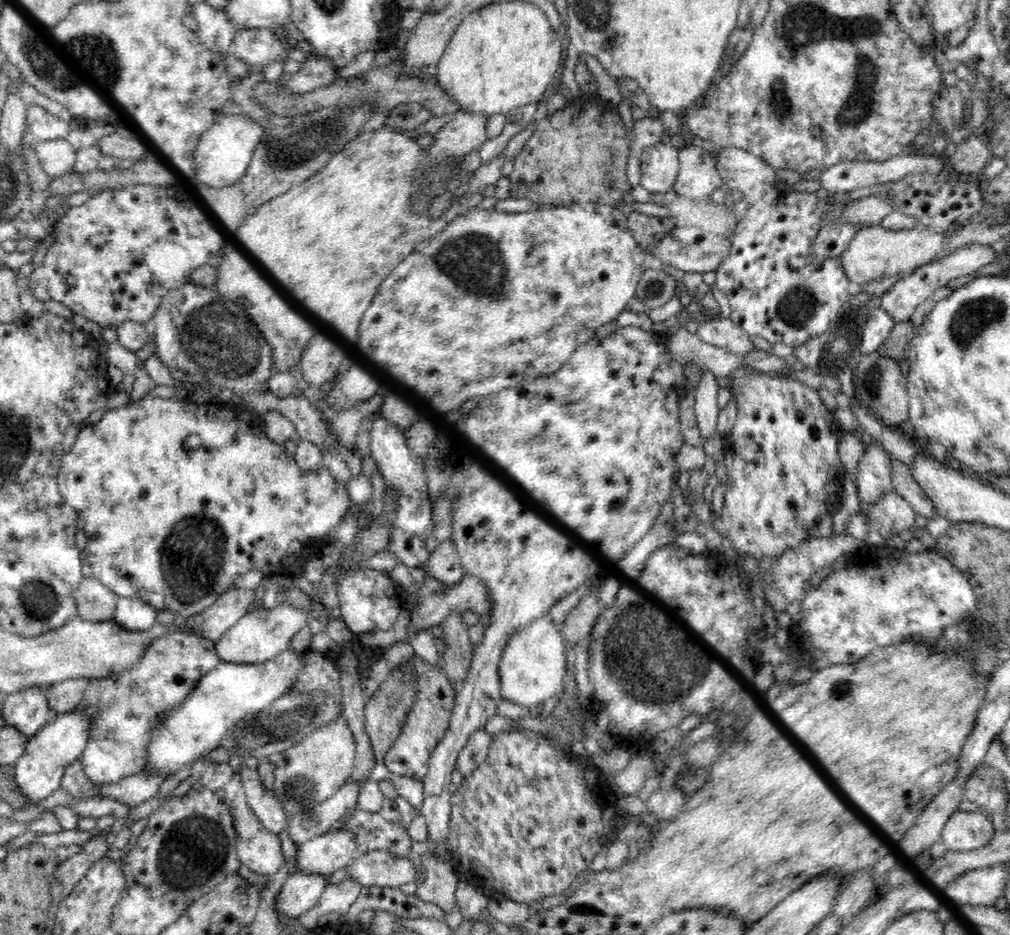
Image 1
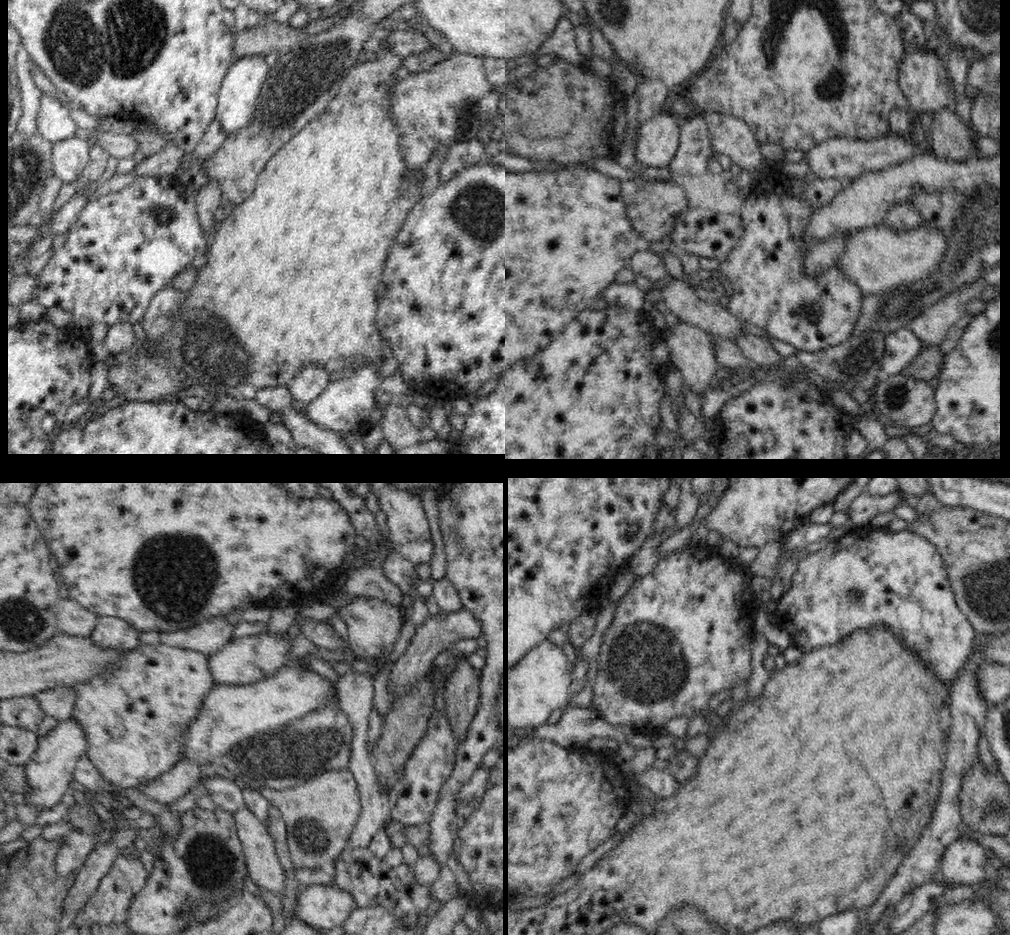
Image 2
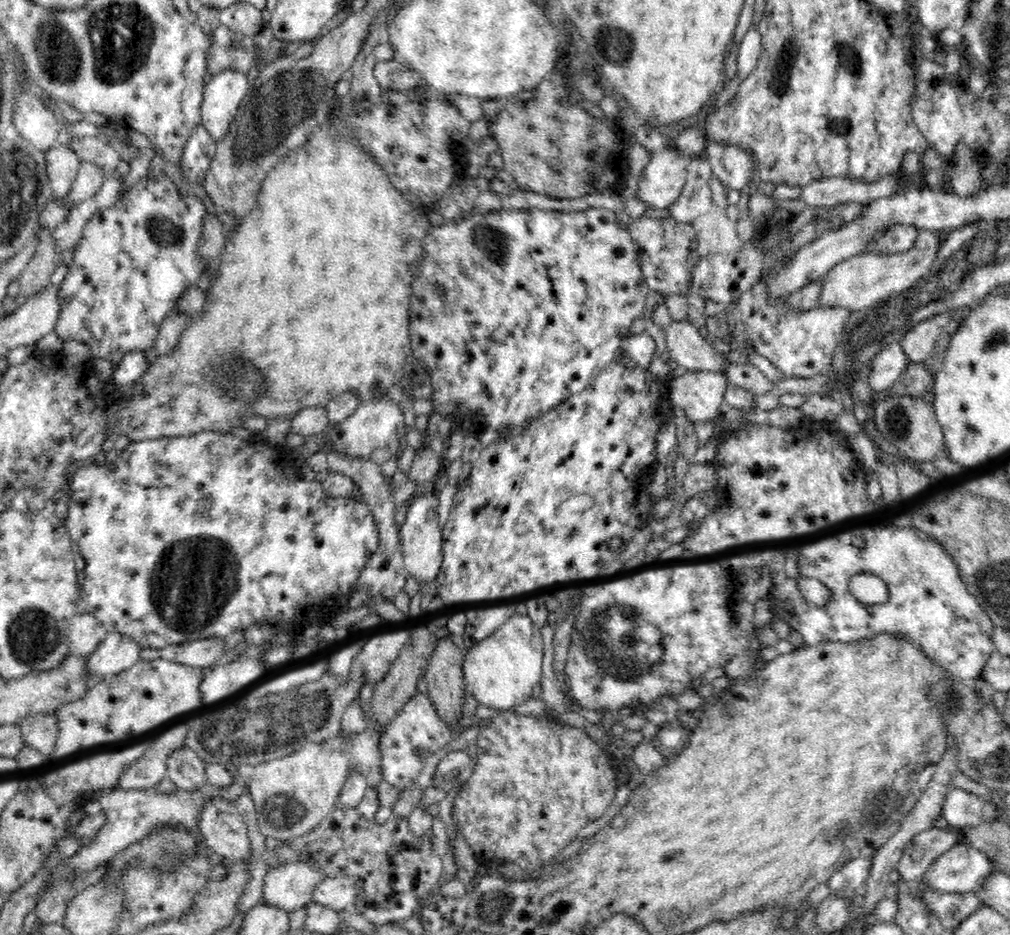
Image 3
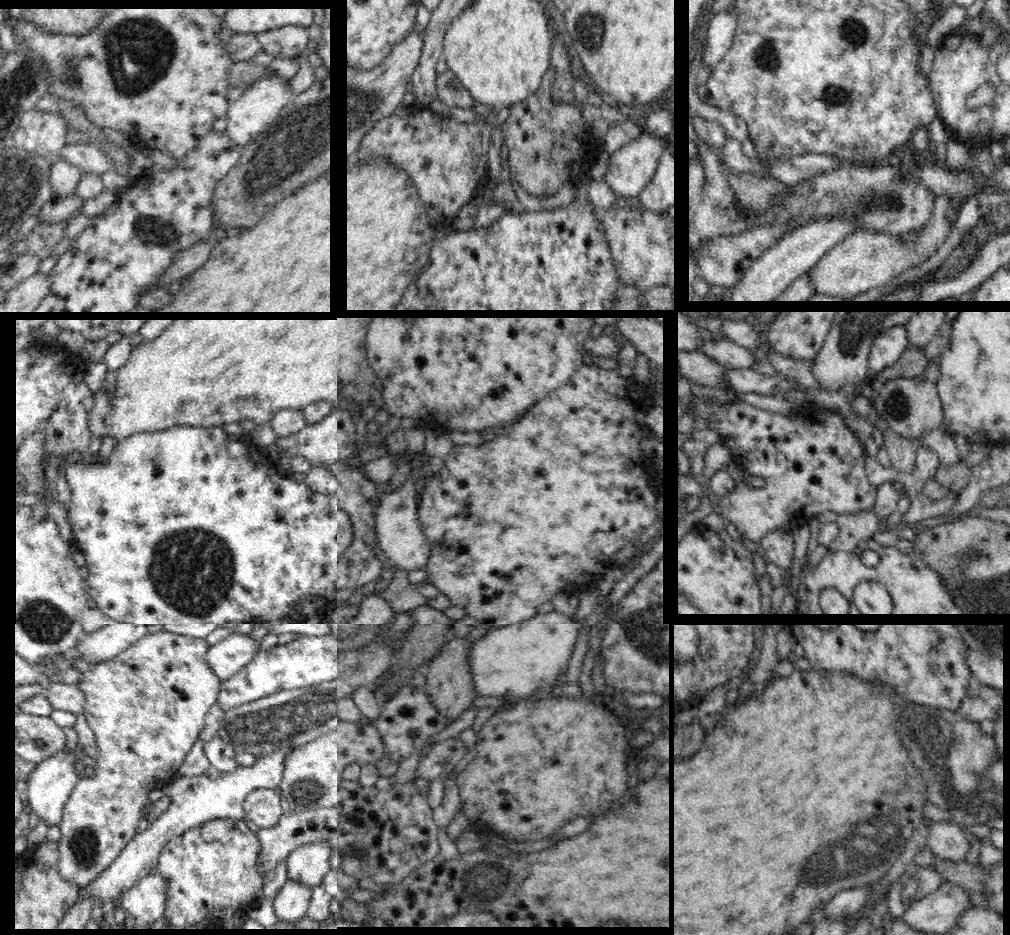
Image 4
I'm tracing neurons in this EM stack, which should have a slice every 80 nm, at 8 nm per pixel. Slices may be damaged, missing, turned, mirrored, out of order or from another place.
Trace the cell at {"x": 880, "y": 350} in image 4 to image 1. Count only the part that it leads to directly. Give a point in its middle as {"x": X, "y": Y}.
{"x": 879, "y": 326}

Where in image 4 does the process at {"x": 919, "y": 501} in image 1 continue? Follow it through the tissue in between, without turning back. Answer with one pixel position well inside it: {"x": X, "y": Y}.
{"x": 902, "y": 452}

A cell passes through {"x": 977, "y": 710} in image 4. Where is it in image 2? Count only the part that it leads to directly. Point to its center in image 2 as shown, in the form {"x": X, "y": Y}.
{"x": 995, "y": 683}

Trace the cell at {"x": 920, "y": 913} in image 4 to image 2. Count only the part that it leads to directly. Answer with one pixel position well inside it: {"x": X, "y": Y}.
{"x": 969, "y": 921}

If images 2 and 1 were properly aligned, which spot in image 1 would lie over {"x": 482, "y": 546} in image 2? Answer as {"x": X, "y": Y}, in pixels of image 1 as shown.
{"x": 492, "y": 514}

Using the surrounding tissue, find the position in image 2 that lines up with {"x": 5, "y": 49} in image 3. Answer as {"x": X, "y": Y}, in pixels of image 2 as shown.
{"x": 25, "y": 48}

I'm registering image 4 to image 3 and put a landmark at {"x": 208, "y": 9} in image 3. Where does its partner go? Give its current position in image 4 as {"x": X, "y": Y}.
{"x": 242, "y": 27}

